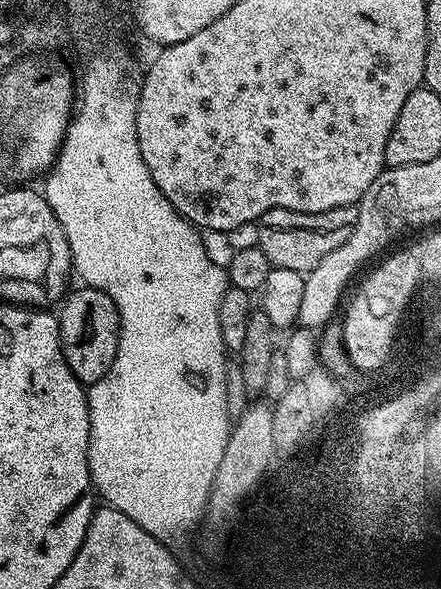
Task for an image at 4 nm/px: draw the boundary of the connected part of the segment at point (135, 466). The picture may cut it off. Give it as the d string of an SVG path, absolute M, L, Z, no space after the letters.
M92 76L92 80L88 80L88 100L78 100L78 107L68 125L68 133L64 135L64 142L60 145L60 155L47 173L48 181L42 187L42 195L50 210L54 210L54 218L58 218L62 230L68 236L75 275L81 276L84 279L81 281L87 287L106 293L120 315L120 337L114 362L107 374L87 389L90 414L88 465L92 486L107 507L117 508L119 512L126 514L126 518L138 522L142 530L153 536L155 532L164 531L167 534L168 531L177 529L177 525L185 521L196 507L209 503L214 490L217 470L224 454L222 434L228 431L230 425L226 410L226 349L222 342L222 330L218 326L218 306L222 306L222 294L226 294L230 285L227 271L221 265L219 268L208 257L208 252L200 241L201 233L177 212L162 194L162 190L154 186L154 178L150 178L150 170L146 170L146 162L142 162L142 150L138 150L138 134L132 136L132 100L124 100L124 96L120 96L120 92L112 88L112 84L116 84L116 80L104 80L104 76Z

